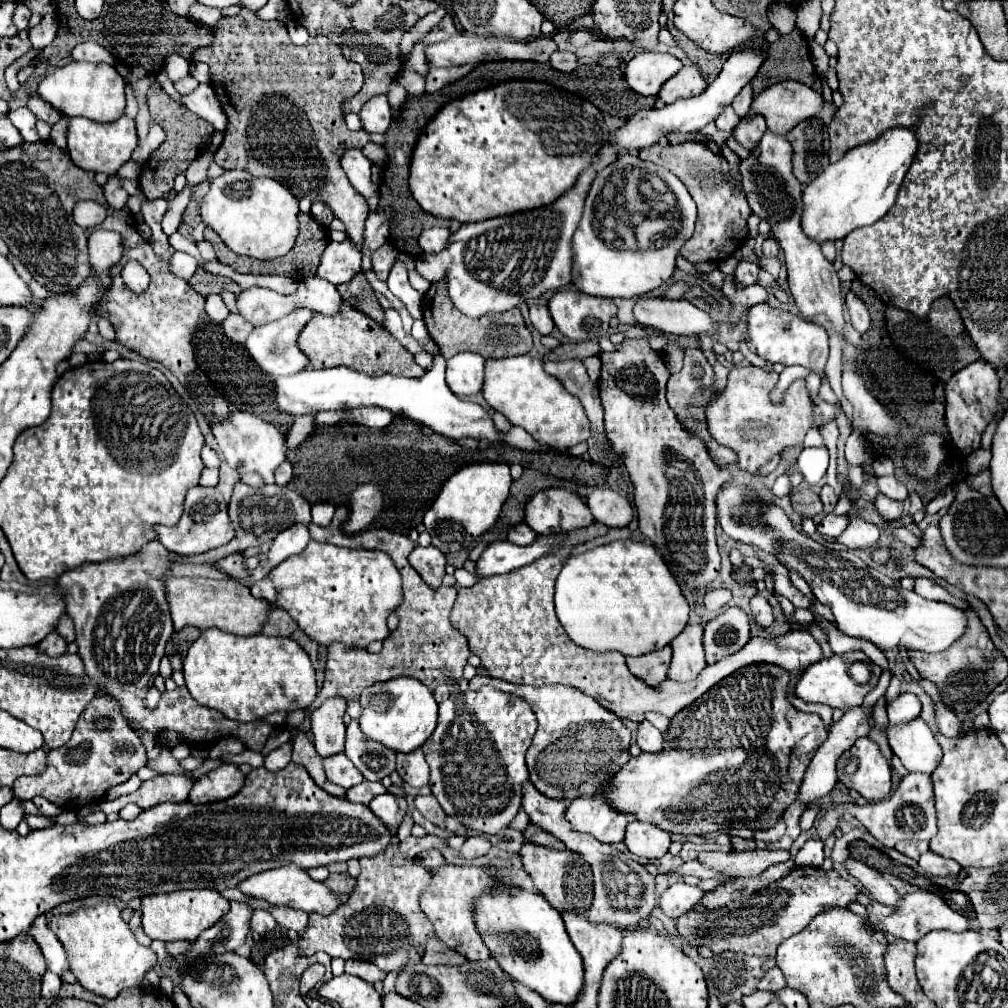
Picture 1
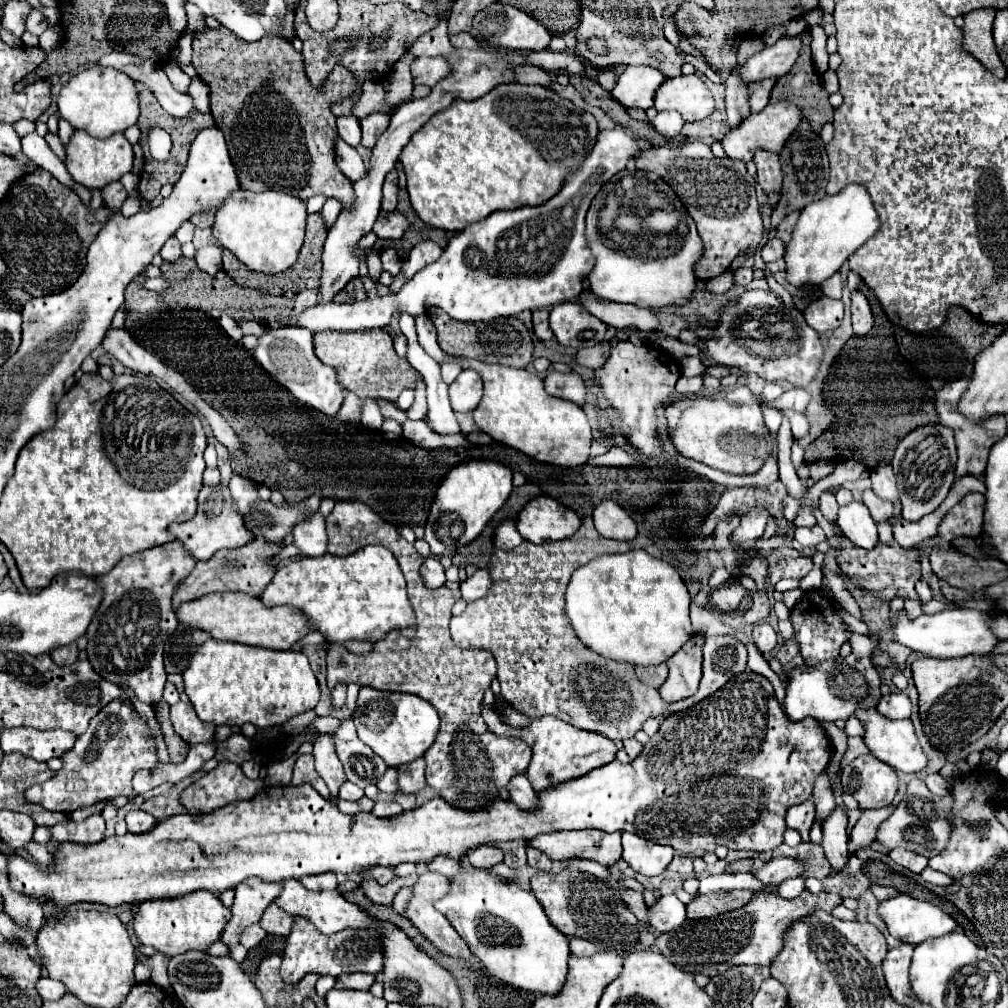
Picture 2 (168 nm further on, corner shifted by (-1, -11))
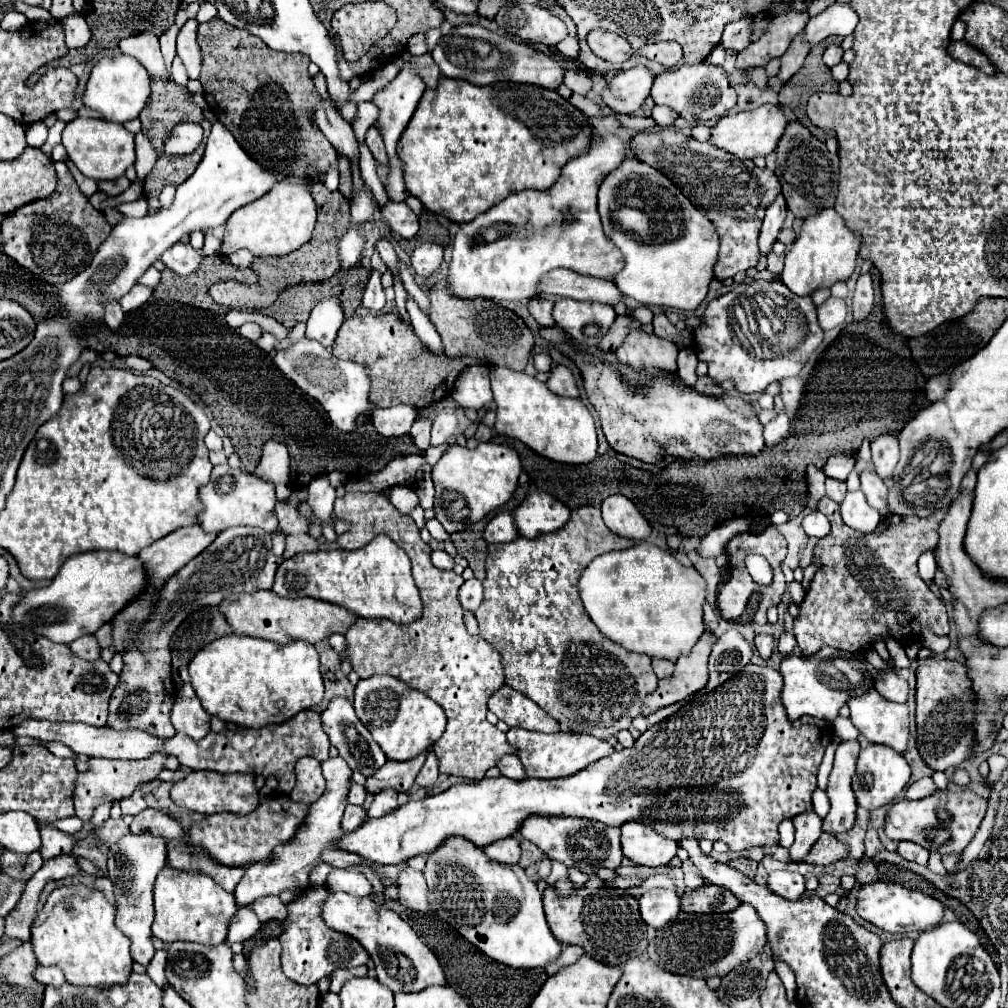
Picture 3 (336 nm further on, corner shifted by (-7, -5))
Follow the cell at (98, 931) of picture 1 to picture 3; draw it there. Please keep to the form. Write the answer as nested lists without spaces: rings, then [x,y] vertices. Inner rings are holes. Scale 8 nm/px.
[[[77,884],[77,886],[61,886],[53,890],[45,906],[37,912],[31,926],[31,944],[35,948],[35,956],[39,964],[61,968],[67,982],[75,986],[91,986],[91,988],[123,986],[131,976],[133,960],[129,956],[127,936],[123,936],[115,926],[115,912],[117,912],[115,906],[103,896],[103,892],[95,888]]]

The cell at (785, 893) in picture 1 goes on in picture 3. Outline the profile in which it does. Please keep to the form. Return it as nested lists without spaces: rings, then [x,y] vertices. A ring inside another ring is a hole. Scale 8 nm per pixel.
[[[751,904],[723,914],[687,914],[679,912],[675,922],[659,928],[655,938],[649,940],[649,958],[659,966],[685,976],[709,978],[725,976],[739,964],[755,958],[767,942],[767,926]]]

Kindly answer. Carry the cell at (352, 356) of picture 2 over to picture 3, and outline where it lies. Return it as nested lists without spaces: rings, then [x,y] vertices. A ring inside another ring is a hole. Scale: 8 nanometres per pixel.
[[[395,314],[347,318],[333,342],[333,354],[343,360],[353,360],[369,370],[369,400],[377,408],[389,408],[399,402],[411,404],[417,410],[425,408],[451,392],[451,384],[467,364],[479,362],[473,358],[449,360],[445,354],[431,354],[415,336],[413,328]]]

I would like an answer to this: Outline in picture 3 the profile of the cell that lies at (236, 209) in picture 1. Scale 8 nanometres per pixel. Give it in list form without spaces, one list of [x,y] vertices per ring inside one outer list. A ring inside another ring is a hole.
[[[277,182],[267,194],[257,198],[255,202],[235,210],[225,228],[225,238],[221,252],[231,254],[239,248],[247,248],[257,258],[267,256],[287,256],[309,242],[311,232],[315,228],[315,202],[305,184],[293,182]]]

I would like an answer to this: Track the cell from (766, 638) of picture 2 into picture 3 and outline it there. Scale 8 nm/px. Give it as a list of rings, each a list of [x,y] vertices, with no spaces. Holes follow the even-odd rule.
[[[757,634],[755,636],[755,648],[761,654],[761,658],[765,658],[765,660],[771,658],[771,654],[775,650],[775,644],[777,642],[775,642],[775,636],[773,634]]]

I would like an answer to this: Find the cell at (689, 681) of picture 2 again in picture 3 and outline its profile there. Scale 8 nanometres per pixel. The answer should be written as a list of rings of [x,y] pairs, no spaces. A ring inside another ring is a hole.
[[[705,632],[697,640],[693,650],[677,660],[673,676],[659,680],[657,690],[651,694],[651,698],[647,698],[645,702],[647,714],[663,706],[675,704],[707,684],[707,658],[711,654],[713,642],[715,642],[715,634]]]

